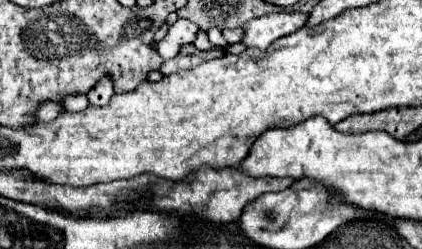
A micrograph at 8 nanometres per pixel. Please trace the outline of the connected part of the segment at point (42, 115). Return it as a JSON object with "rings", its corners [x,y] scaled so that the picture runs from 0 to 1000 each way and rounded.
{"rings":[[[111,406],[111,414],[102,414],[102,430],[88,446],[88,478],[102,486],[102,494],[116,494],[116,486],[135,478],[140,454],[149,454],[149,446],[154,446],[149,422],[126,414],[126,406]]]}

